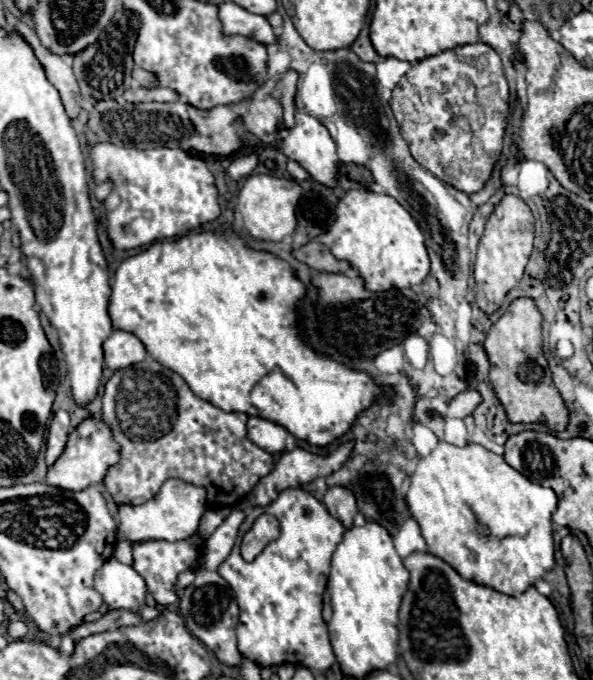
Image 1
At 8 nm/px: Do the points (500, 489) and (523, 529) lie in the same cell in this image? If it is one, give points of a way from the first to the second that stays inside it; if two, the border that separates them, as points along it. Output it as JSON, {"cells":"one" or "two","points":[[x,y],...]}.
{"cells":"one","points":[[522,528]]}

